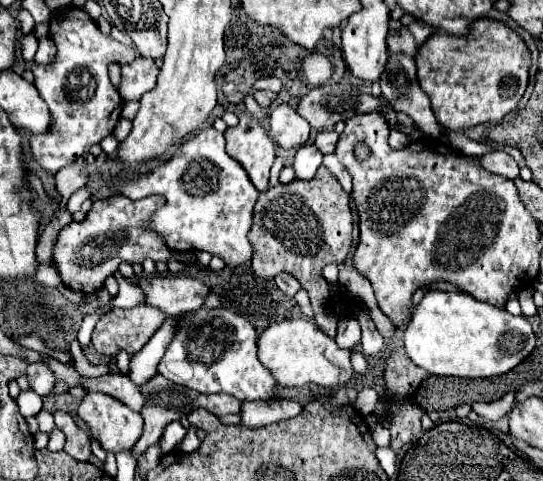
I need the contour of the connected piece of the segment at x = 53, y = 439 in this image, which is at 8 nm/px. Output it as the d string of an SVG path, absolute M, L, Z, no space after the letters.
M57 427L49 433L49 449L51 451L61 451L63 449L63 445L65 445L65 435L63 435L63 431L59 431Z

